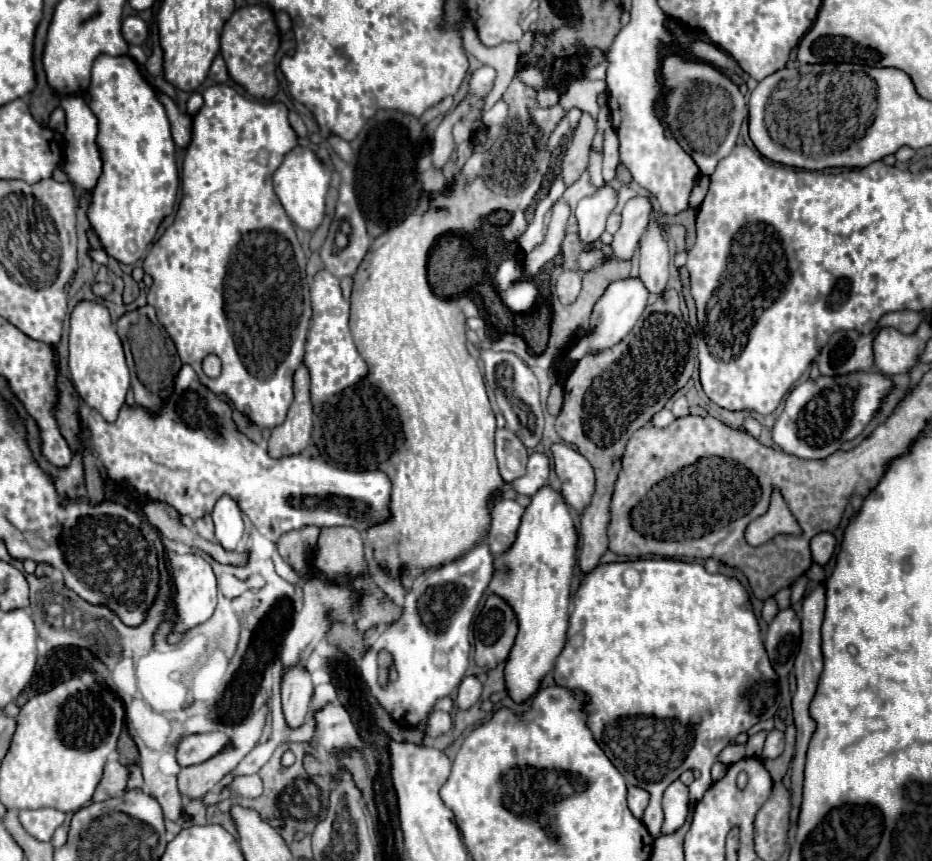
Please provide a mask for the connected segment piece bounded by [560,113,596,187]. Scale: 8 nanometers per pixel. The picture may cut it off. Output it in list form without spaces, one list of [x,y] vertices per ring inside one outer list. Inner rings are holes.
[[[582,113],[580,125],[578,125],[572,141],[568,143],[564,157],[562,157],[560,177],[562,177],[566,187],[572,187],[580,179],[580,175],[584,173],[594,133],[596,133],[594,119],[590,117],[590,113]]]

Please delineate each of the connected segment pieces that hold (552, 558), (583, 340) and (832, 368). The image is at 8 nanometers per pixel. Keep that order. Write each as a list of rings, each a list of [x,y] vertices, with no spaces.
[[[542,487],[526,507],[522,515],[522,523],[518,527],[518,535],[514,545],[494,559],[494,577],[488,585],[492,593],[510,603],[518,617],[518,635],[516,643],[506,661],[506,685],[508,693],[514,701],[524,701],[534,695],[540,687],[542,677],[554,667],[556,657],[564,649],[566,629],[568,629],[568,605],[570,605],[570,583],[576,565],[576,527],[564,503],[564,497],[556,493],[552,487]]]
[[[624,279],[624,281],[612,283],[604,291],[604,295],[598,299],[598,303],[594,305],[592,321],[598,321],[598,323],[584,337],[580,337],[576,343],[572,343],[572,347],[566,351],[566,359],[576,363],[578,359],[582,359],[586,355],[598,355],[598,353],[614,347],[616,343],[620,343],[632,331],[634,323],[642,315],[646,301],[648,301],[648,291],[640,279]]]
[[[838,331],[838,333],[834,333],[830,337],[830,341],[826,343],[826,347],[822,347],[822,351],[816,357],[820,373],[822,375],[844,375],[844,373],[850,373],[850,371],[870,371],[874,367],[872,343],[874,343],[874,333],[868,333],[868,335],[862,335],[858,331]]]

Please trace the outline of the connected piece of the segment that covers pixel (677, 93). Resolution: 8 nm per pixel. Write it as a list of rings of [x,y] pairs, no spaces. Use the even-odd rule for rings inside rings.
[[[668,55],[662,61],[662,85],[666,89],[664,121],[682,149],[696,161],[700,173],[710,177],[716,169],[716,163],[736,145],[740,125],[748,115],[744,95],[716,67],[686,59],[682,55]]]

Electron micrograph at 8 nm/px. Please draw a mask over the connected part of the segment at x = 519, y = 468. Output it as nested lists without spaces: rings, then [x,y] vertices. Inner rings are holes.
[[[510,429],[496,431],[496,459],[500,475],[506,483],[512,483],[526,473],[528,451]]]

